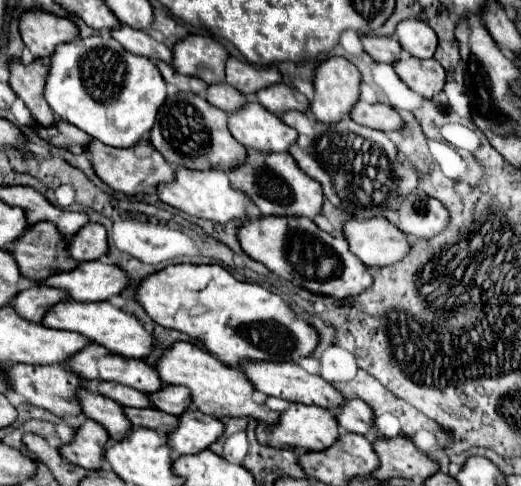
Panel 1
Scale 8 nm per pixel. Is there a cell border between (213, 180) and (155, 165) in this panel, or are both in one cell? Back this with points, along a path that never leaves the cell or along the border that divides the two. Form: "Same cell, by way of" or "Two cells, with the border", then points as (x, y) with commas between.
Two cells, with the border (156, 192), (157, 188), (161, 184), (170, 184), (175, 181), (176, 167)

